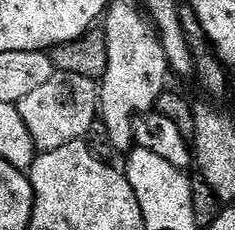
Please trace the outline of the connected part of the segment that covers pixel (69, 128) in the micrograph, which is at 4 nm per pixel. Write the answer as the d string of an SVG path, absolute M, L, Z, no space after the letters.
M56 71L50 80L16 104L37 149L44 153L86 138L99 111L99 87L92 78Z

